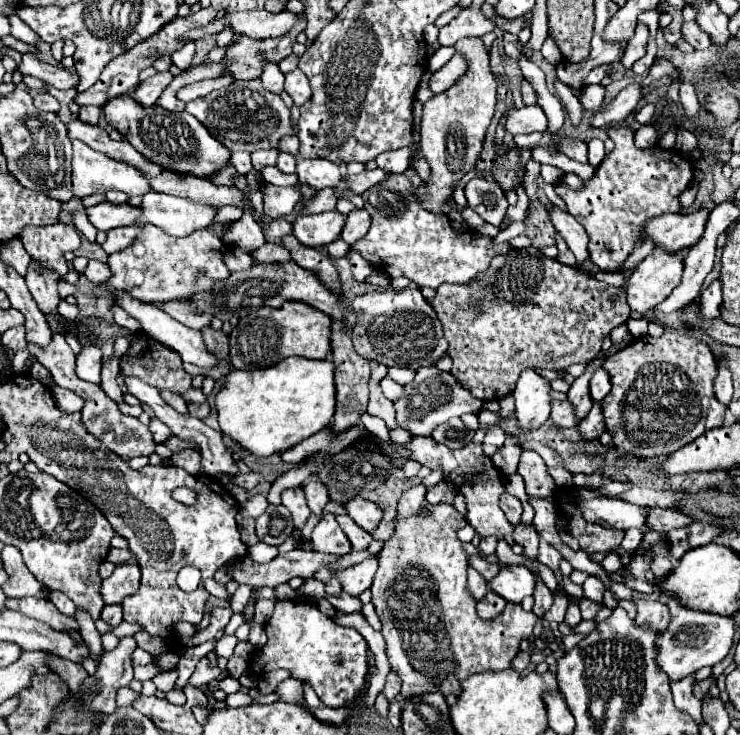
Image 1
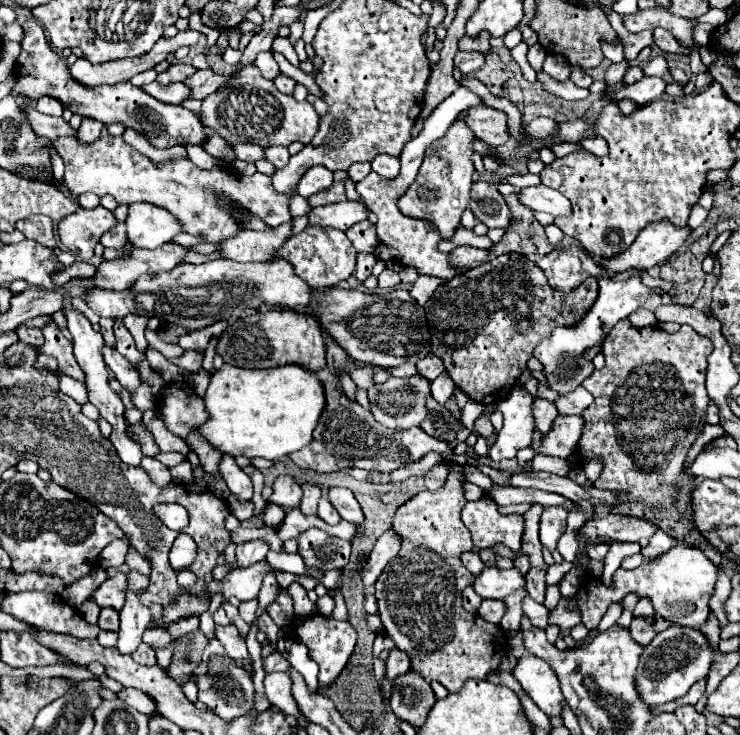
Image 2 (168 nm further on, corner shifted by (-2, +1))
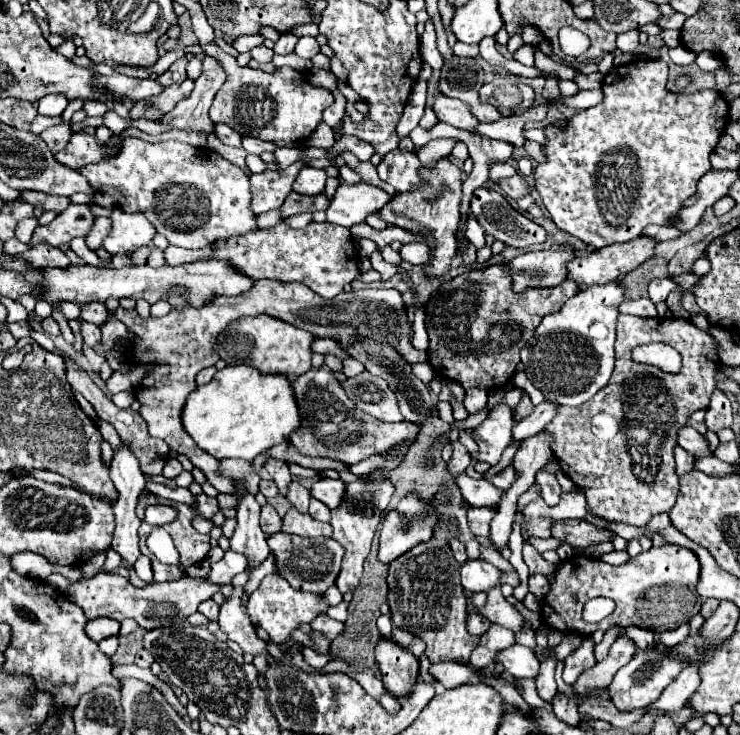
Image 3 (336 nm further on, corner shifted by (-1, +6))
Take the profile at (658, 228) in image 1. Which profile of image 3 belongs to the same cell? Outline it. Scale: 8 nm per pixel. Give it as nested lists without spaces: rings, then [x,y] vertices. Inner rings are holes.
[[[637,237],[625,241],[623,245],[607,245],[593,251],[589,257],[575,257],[573,261],[569,261],[567,277],[573,279],[581,289],[617,281],[651,259],[655,253],[655,245],[657,241],[653,237]]]

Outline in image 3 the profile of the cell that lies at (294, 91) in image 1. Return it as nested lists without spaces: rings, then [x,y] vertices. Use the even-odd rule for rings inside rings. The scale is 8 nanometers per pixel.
[[[322,121],[313,134],[307,139],[307,146],[329,150],[335,141],[336,138],[333,130]]]

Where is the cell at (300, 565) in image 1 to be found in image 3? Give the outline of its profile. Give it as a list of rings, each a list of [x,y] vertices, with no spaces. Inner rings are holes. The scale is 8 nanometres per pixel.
[[[99,571],[91,579],[81,579],[73,583],[67,589],[67,599],[71,599],[75,605],[79,605],[87,619],[95,617],[113,617],[117,621],[123,621],[127,617],[135,619],[139,627],[143,629],[155,629],[155,627],[171,627],[179,625],[183,619],[193,615],[197,611],[197,605],[205,599],[211,599],[213,593],[217,593],[221,585],[209,583],[207,579],[177,579],[177,581],[167,581],[167,583],[151,583],[143,589],[133,587],[129,579],[117,575],[117,573],[105,573]]]

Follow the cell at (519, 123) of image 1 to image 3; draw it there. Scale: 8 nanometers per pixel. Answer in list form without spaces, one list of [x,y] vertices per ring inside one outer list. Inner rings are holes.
[[[439,95],[433,105],[433,111],[439,117],[439,121],[445,121],[457,129],[473,131],[479,125],[479,119],[471,113],[471,109],[467,109],[467,105],[463,105],[463,101],[453,99],[453,97]]]

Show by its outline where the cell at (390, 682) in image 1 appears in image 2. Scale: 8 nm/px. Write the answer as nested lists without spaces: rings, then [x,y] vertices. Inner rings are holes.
[[[394,648],[388,656],[388,662],[386,662],[386,676],[392,680],[396,678],[396,674],[404,674],[410,670],[410,658],[406,652]]]

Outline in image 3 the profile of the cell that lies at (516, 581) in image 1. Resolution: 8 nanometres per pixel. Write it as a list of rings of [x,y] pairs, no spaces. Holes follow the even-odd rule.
[[[481,559],[467,561],[461,567],[461,585],[465,591],[471,591],[471,593],[487,591],[487,589],[493,589],[495,585],[501,585],[501,577],[503,577],[503,571],[499,571],[497,567]]]

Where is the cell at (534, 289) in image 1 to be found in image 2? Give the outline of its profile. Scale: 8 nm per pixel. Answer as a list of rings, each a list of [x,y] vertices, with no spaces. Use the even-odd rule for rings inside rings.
[[[522,254],[496,256],[478,268],[456,274],[452,280],[438,286],[430,302],[424,304],[432,334],[432,354],[444,362],[444,368],[454,384],[462,388],[474,402],[498,404],[516,386],[518,376],[526,370],[526,362],[532,358],[532,350],[544,338],[548,338],[556,326],[572,326],[572,322],[578,322],[584,316],[584,310],[588,310],[588,306],[592,306],[596,300],[596,294],[596,278],[586,278],[576,290],[564,294],[552,290],[544,274],[540,274],[540,268]]]

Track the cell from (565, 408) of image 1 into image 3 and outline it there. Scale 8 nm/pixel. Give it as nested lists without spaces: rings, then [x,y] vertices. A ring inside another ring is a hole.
[[[523,395],[523,399],[521,399],[521,401],[519,401],[519,405],[515,407],[515,421],[519,421],[519,419],[527,417],[527,415],[531,413],[531,409],[533,409],[533,403],[531,403],[529,395]]]

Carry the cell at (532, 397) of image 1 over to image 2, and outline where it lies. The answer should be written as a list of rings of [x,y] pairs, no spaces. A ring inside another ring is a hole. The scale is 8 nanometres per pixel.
[[[514,388],[510,396],[498,404],[498,410],[504,412],[504,426],[490,448],[490,458],[494,462],[516,458],[520,448],[528,448],[532,444],[532,400],[534,398],[528,392]]]

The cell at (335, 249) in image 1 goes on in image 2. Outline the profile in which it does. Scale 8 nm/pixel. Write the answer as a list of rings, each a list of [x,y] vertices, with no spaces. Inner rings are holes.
[[[306,226],[300,234],[290,236],[290,238],[280,246],[280,250],[274,254],[274,258],[272,258],[270,262],[278,260],[278,258],[284,258],[286,262],[292,264],[294,272],[296,272],[308,286],[312,286],[314,290],[322,290],[322,288],[334,288],[334,286],[338,286],[340,282],[348,280],[348,278],[354,274],[356,254],[358,254],[358,252],[354,250],[354,246],[350,244],[350,240],[346,238],[346,234],[344,234],[342,230],[336,230],[336,228],[322,228],[322,226]]]

